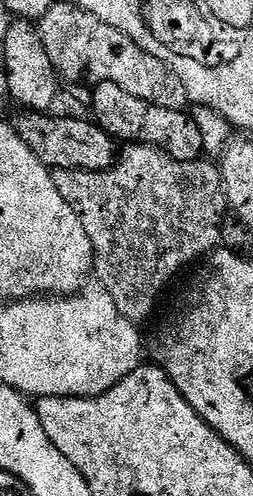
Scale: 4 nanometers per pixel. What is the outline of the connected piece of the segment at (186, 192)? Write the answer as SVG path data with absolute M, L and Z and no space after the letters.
M136 142L124 145L115 165L108 170L54 171L57 192L61 192L61 196L65 196L67 203L75 209L95 249L93 274L96 279L99 277L98 285L113 296L117 312L121 312L121 316L130 322L143 324L154 312L163 289L186 266L194 267L222 243L219 241L223 238L223 213L226 215L229 207L219 167L214 161L207 161L173 160L173 156L155 146Z

